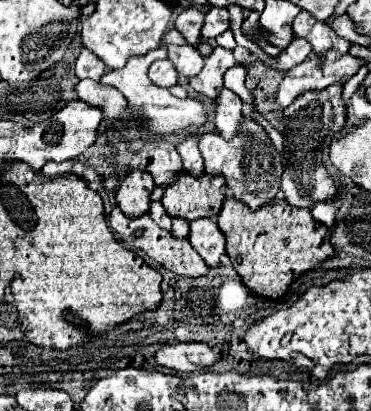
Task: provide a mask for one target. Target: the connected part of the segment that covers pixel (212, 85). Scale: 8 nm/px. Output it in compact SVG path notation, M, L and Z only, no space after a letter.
M217 45L211 51L211 55L205 57L205 65L203 65L201 73L189 79L191 89L195 89L201 95L207 95L209 99L215 99L219 87L223 87L223 73L233 65L237 65L233 53L229 49L223 49Z

